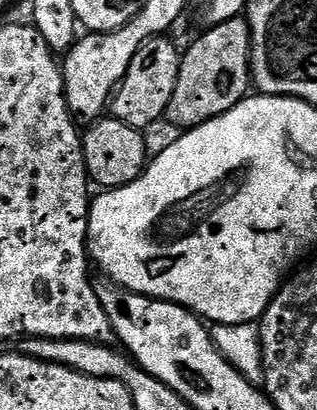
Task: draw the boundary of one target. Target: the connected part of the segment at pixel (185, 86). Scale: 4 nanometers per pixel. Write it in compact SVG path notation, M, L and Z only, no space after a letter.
M247 17L226 20L217 26L208 26L205 34L189 50L183 51L178 72L178 84L170 96L166 118L181 131L222 116L242 99L249 97L252 86L252 37Z

